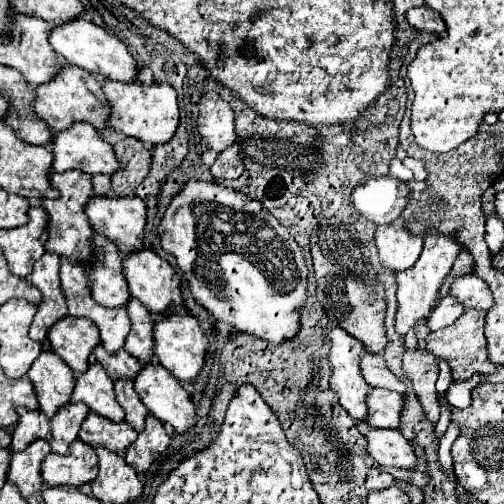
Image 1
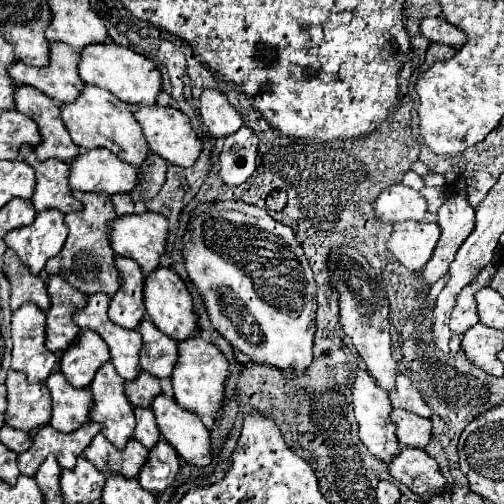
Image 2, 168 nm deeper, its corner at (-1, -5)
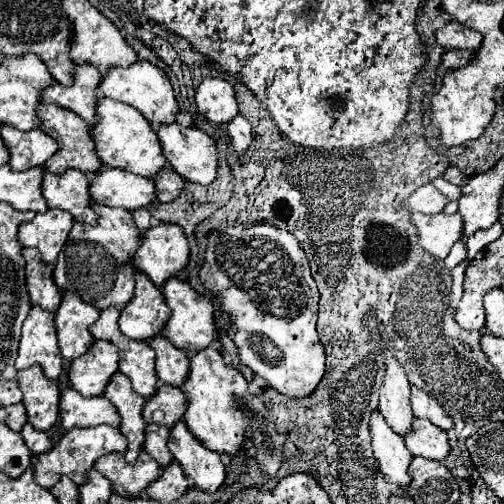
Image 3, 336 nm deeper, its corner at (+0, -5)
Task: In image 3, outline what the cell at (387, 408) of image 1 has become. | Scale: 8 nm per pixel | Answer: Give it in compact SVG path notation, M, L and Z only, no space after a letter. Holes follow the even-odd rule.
M415 418L411 432L407 432L403 440L413 456L443 460L449 454L447 434L435 424L431 424L429 420Z

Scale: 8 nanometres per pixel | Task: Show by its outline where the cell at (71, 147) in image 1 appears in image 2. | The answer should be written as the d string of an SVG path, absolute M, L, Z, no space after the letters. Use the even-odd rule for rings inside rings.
M82 150L70 164L70 188L102 194L128 194L138 184L138 170L112 152Z

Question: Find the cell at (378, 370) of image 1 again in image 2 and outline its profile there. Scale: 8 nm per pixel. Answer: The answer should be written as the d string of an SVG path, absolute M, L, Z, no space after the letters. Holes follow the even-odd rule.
M402 374L398 376L396 390L390 394L390 402L394 408L408 410L408 412L418 414L422 418L432 418L430 406L424 402L420 390L412 384L412 380L408 376L402 376Z

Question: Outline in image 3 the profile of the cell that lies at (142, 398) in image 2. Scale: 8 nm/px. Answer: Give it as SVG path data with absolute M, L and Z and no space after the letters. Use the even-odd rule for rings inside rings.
M159 386L157 392L145 400L143 418L145 422L155 422L163 426L171 426L183 420L185 412L185 394L177 386Z

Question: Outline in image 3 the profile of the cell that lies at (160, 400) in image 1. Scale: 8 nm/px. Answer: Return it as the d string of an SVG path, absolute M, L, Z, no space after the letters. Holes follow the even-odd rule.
M177 422L171 426L171 434L167 440L171 454L179 460L185 474L193 478L193 484L201 490L217 490L225 480L225 466L221 456L203 444L189 432L185 422Z

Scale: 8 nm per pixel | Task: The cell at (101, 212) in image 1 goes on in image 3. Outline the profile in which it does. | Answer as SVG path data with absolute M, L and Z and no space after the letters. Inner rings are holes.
M165 224L147 228L141 236L137 252L131 256L135 270L143 272L161 286L177 270L181 270L189 260L189 244L183 230L177 224Z

